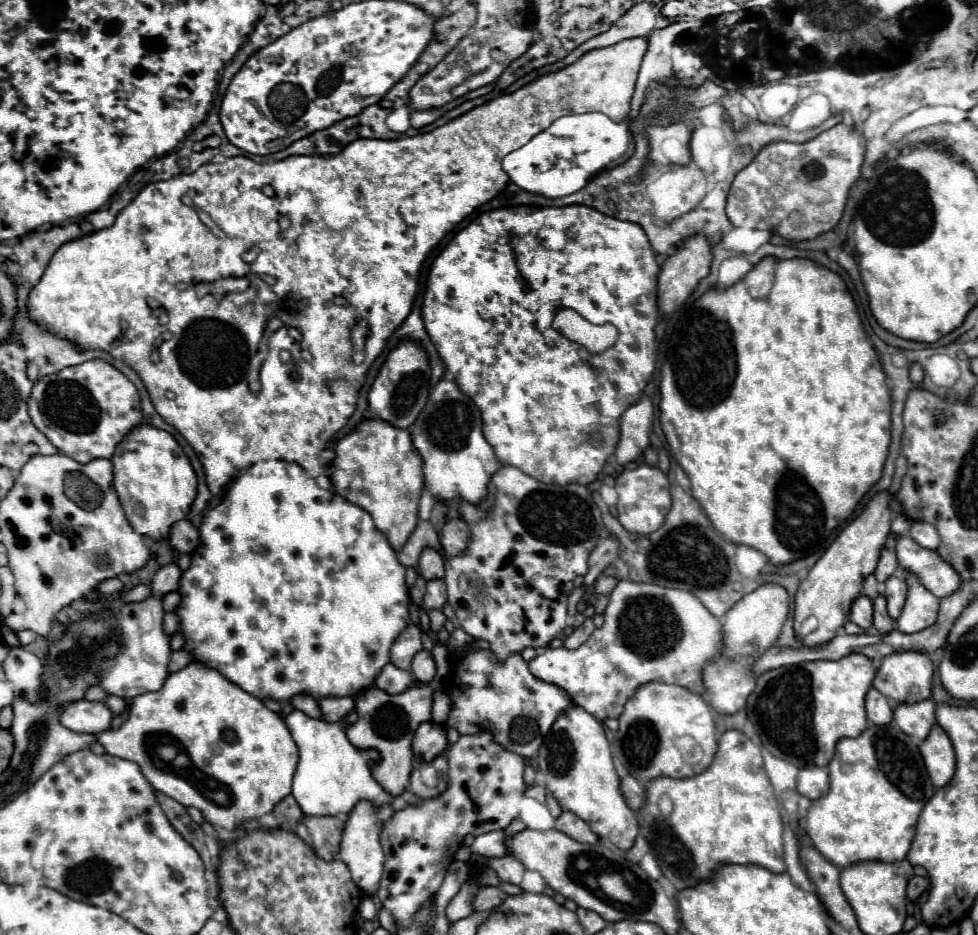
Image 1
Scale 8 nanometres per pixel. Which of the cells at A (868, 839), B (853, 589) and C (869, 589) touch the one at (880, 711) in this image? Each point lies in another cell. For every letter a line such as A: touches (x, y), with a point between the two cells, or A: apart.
A: touches (879, 725)
B: apart
C: apart

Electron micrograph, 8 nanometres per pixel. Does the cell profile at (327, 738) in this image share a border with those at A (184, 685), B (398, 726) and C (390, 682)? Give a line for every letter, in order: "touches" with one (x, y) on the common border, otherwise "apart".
A: touches (297, 753)
B: touches (368, 762)
C: apart

